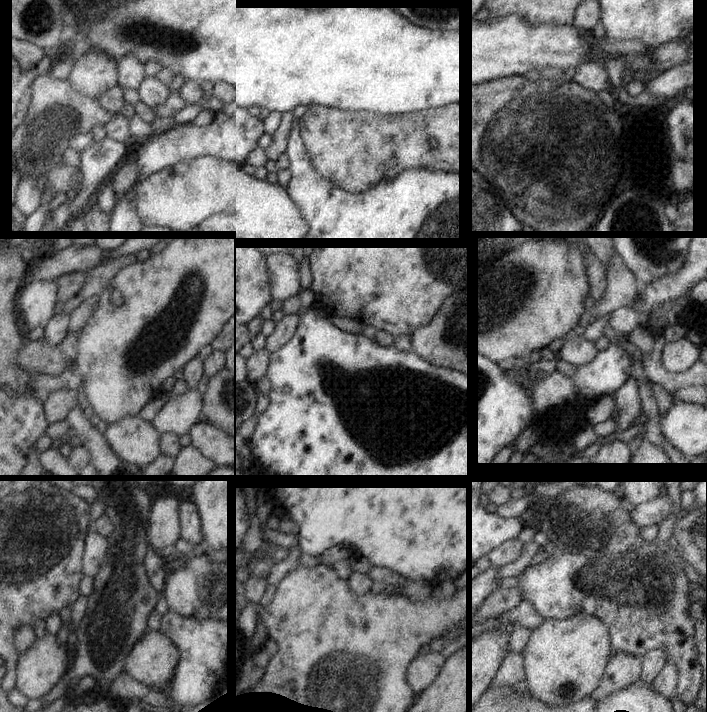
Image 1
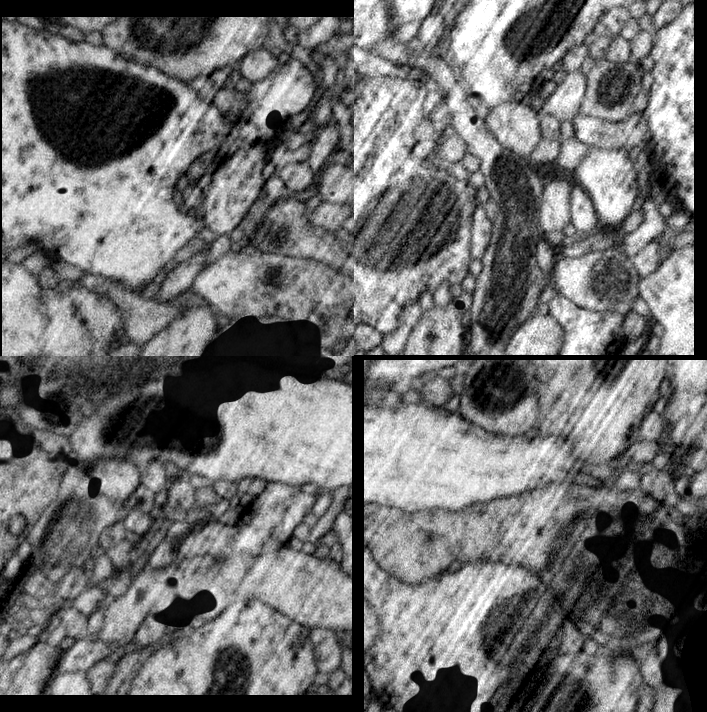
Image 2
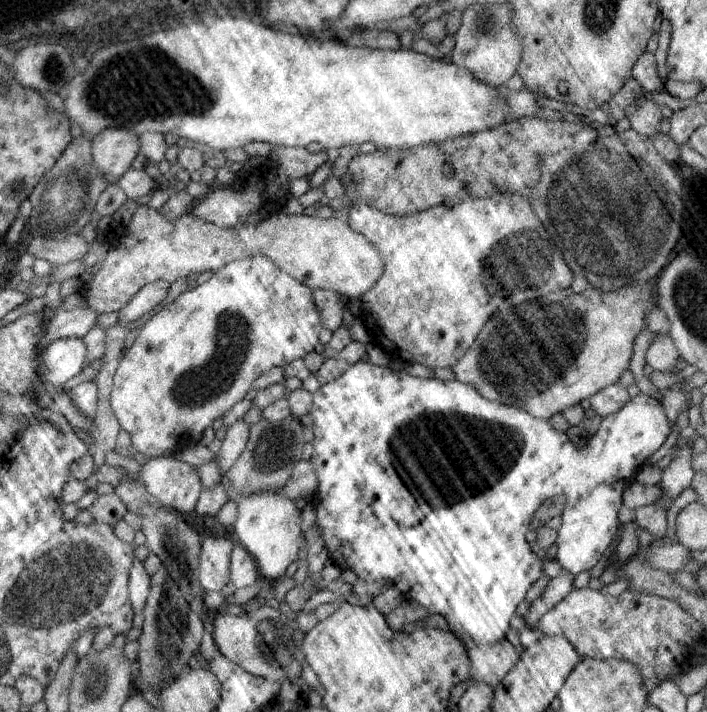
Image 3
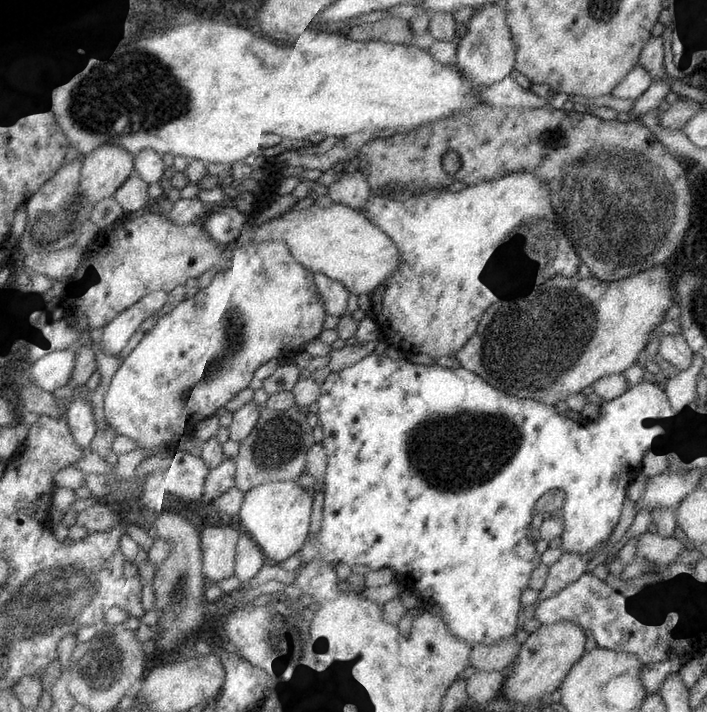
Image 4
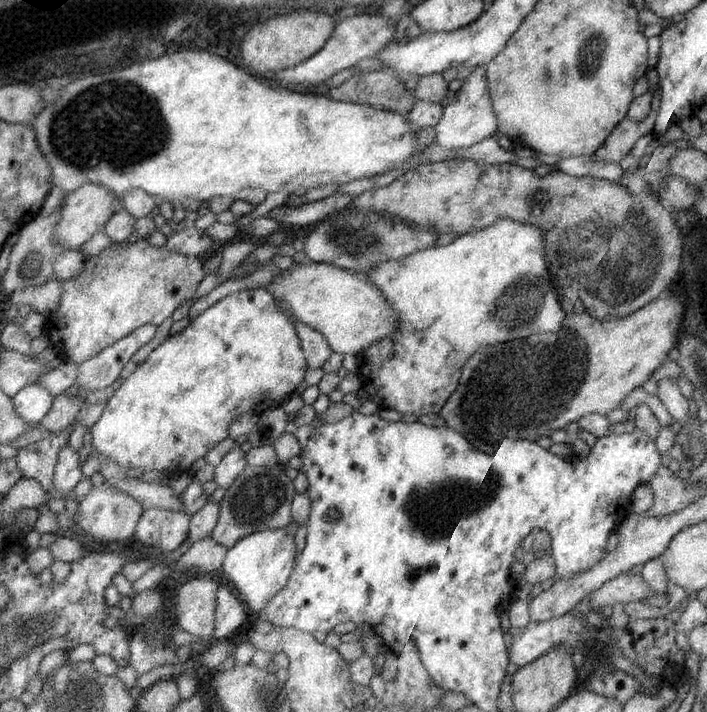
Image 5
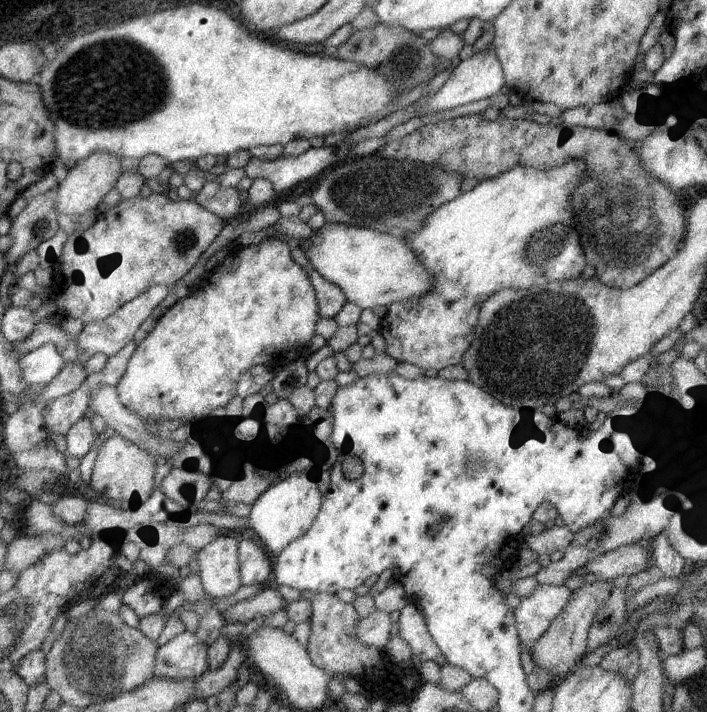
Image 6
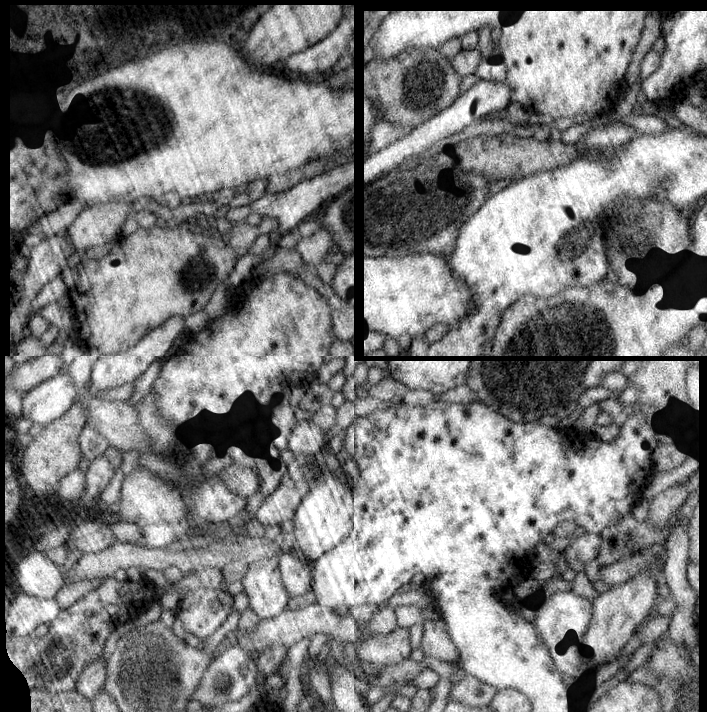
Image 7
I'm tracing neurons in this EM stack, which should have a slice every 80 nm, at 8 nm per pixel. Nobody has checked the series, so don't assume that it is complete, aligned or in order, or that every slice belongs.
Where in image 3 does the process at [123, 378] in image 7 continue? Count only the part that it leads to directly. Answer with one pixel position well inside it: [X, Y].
[151, 295]

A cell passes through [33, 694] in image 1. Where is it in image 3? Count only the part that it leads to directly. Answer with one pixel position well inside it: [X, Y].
[102, 682]

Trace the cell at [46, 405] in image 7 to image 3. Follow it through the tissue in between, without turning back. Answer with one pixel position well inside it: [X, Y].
[57, 362]

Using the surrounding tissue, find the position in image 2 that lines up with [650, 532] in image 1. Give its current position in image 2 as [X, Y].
[339, 232]

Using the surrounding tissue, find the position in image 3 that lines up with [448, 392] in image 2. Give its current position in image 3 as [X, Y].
[438, 32]

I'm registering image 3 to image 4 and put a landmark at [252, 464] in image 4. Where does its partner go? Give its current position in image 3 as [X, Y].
[248, 474]

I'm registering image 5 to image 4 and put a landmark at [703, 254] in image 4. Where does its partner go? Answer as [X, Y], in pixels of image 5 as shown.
[694, 296]

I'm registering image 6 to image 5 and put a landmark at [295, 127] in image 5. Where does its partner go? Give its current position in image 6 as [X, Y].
[307, 82]

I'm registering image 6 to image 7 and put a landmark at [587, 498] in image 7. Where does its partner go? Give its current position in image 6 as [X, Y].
[570, 488]

